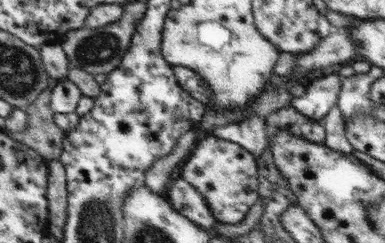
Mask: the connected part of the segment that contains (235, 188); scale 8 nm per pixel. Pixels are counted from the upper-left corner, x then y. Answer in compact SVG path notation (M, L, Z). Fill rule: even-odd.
M212 134L199 140L190 154L181 177L204 195L216 219L226 224L242 224L250 206L254 206L258 200L260 179L256 158L243 146Z

